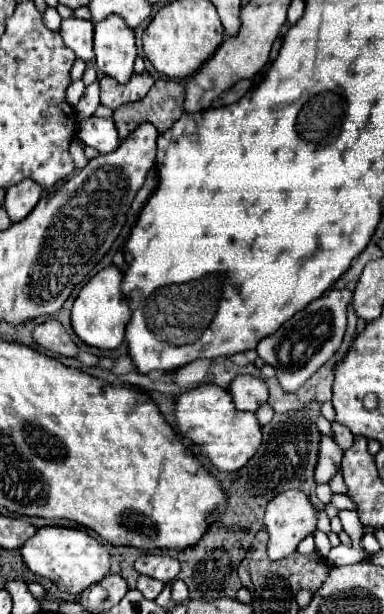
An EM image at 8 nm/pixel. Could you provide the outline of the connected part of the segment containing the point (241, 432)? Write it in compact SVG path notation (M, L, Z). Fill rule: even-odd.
M199 385L193 391L181 393L175 405L177 431L181 437L201 447L201 455L221 471L239 471L259 451L263 443L261 425L255 413L237 411L231 395L219 385Z

